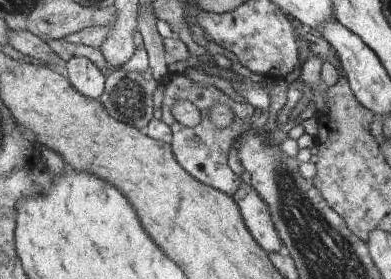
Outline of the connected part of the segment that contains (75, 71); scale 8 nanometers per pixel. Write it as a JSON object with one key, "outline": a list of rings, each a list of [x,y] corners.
{"outline":[[[72,57],[66,63],[70,84],[85,97],[97,100],[103,93],[106,77],[103,72],[86,57]]]}

